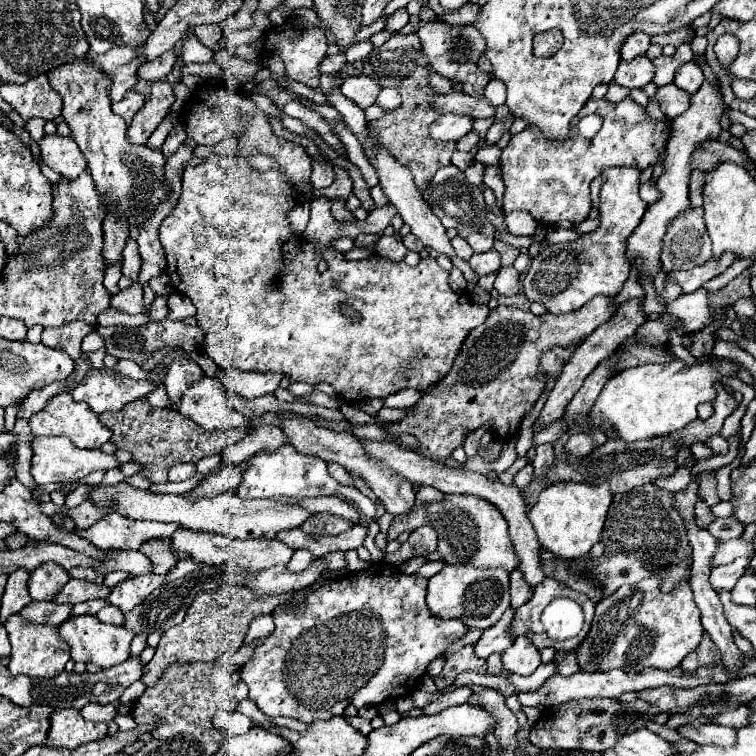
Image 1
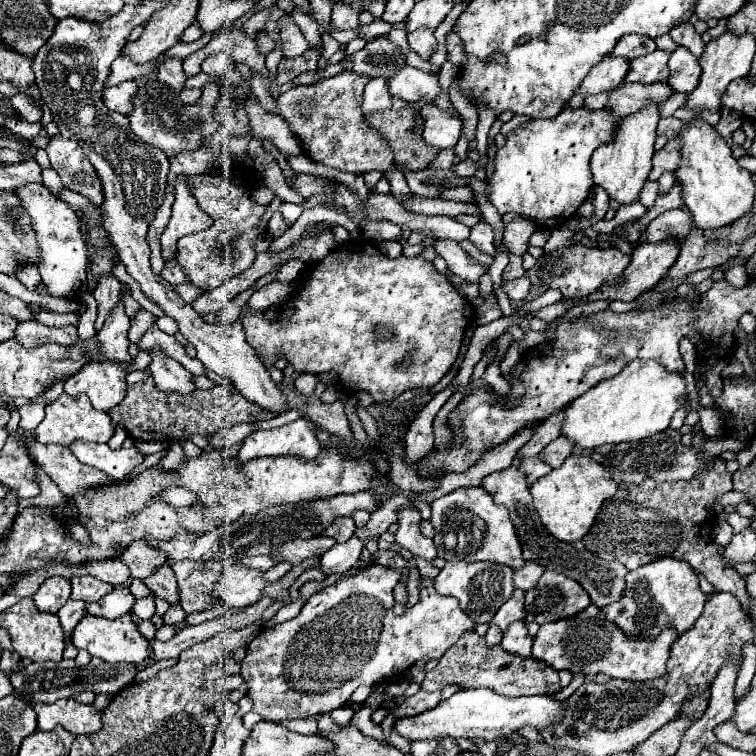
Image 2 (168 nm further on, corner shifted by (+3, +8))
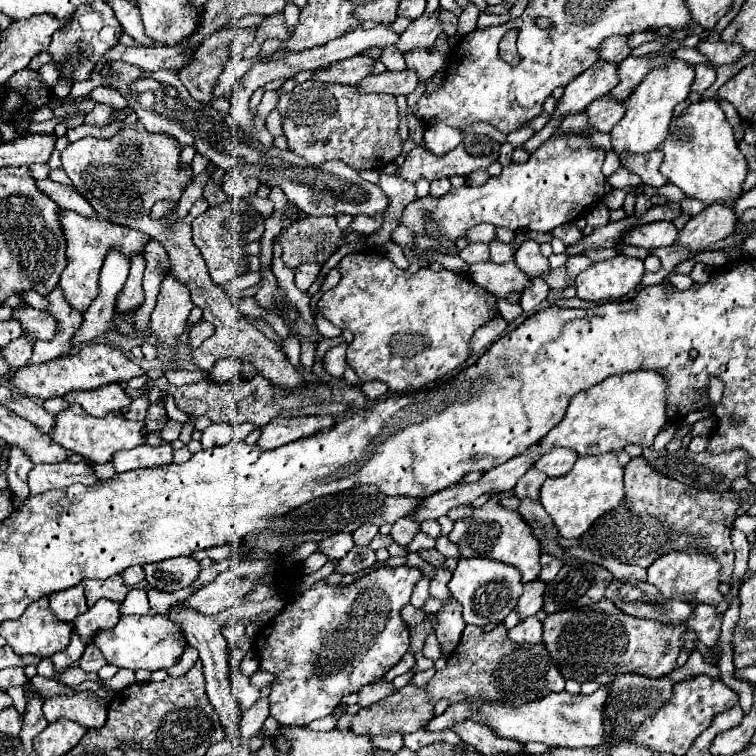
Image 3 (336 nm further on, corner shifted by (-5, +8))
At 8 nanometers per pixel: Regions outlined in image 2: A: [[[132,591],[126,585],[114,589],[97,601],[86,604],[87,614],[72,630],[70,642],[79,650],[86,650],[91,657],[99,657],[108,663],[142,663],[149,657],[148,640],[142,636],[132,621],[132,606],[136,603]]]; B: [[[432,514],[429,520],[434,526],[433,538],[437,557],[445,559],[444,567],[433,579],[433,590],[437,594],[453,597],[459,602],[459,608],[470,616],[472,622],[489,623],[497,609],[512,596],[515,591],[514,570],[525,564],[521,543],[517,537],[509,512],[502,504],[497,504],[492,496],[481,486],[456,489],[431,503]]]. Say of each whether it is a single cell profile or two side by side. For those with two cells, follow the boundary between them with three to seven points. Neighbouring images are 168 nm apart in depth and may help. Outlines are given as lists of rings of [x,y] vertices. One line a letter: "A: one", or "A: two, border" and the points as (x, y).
A: two, border (87, 614), (104, 616), (106, 618), (115, 618), (128, 614)
B: two, border (446, 562), (448, 560), (453, 562), (488, 560), (506, 564), (513, 570)

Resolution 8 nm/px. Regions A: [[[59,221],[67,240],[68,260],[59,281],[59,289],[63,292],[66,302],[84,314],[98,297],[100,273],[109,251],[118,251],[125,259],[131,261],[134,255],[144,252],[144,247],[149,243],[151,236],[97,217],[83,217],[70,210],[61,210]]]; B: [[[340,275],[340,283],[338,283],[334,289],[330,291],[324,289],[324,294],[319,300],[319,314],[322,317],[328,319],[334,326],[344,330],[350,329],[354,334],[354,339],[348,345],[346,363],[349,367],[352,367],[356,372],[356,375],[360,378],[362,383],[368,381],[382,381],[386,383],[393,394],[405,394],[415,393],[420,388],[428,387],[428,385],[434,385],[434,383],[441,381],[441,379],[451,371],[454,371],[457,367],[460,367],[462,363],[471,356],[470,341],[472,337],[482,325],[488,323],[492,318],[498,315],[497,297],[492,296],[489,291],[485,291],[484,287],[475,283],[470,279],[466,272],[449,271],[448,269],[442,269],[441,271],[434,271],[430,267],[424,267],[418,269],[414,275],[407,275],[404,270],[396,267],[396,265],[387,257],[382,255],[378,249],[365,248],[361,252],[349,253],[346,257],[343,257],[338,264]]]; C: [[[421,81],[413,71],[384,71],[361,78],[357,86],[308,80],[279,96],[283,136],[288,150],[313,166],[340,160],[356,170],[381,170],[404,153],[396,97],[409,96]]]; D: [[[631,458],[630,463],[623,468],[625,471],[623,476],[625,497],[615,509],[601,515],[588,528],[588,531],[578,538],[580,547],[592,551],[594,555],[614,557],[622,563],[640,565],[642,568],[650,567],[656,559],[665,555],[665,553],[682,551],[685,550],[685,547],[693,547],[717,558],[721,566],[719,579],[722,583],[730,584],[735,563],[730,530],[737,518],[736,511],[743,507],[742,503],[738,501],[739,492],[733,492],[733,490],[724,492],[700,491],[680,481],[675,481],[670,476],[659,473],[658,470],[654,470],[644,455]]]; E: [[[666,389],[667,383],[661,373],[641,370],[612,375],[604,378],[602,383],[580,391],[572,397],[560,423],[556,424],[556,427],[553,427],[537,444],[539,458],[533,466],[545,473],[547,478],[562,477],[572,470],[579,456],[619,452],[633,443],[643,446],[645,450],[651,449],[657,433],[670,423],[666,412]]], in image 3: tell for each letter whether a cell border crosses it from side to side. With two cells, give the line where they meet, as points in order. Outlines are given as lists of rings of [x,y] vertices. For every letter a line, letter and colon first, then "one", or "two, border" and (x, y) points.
A: one
B: one
C: two, border (357, 86), (356, 88), (361, 93), (388, 93), (396, 96)
D: one
E: two, border (539, 456), (546, 453), (552, 447), (557, 446), (567, 447), (578, 456)

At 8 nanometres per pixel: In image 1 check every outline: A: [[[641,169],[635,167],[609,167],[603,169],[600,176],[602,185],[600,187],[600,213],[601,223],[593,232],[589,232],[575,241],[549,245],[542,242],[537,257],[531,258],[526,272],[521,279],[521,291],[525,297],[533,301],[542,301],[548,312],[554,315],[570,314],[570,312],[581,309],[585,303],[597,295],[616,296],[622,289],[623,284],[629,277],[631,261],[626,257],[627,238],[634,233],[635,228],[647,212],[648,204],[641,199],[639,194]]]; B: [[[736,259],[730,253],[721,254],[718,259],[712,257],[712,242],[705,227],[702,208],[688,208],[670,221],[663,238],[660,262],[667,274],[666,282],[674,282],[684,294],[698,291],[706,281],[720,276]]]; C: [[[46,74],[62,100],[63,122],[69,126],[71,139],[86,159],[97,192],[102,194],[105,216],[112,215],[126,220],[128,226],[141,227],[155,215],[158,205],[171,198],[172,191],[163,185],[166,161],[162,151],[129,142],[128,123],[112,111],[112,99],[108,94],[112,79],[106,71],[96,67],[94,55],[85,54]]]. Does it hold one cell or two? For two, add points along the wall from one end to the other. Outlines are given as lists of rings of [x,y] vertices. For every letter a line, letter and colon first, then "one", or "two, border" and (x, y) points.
A: one
B: two, border (711, 257), (690, 269), (674, 270), (666, 273)
C: one

